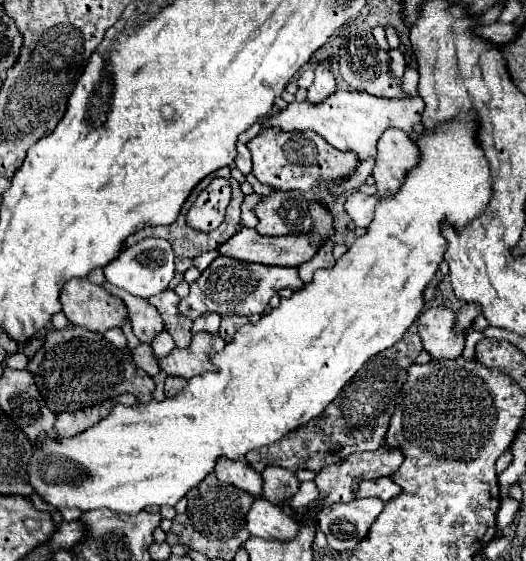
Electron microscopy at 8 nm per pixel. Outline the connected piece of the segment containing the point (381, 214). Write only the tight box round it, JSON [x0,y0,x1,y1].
[26,114,492,514]

